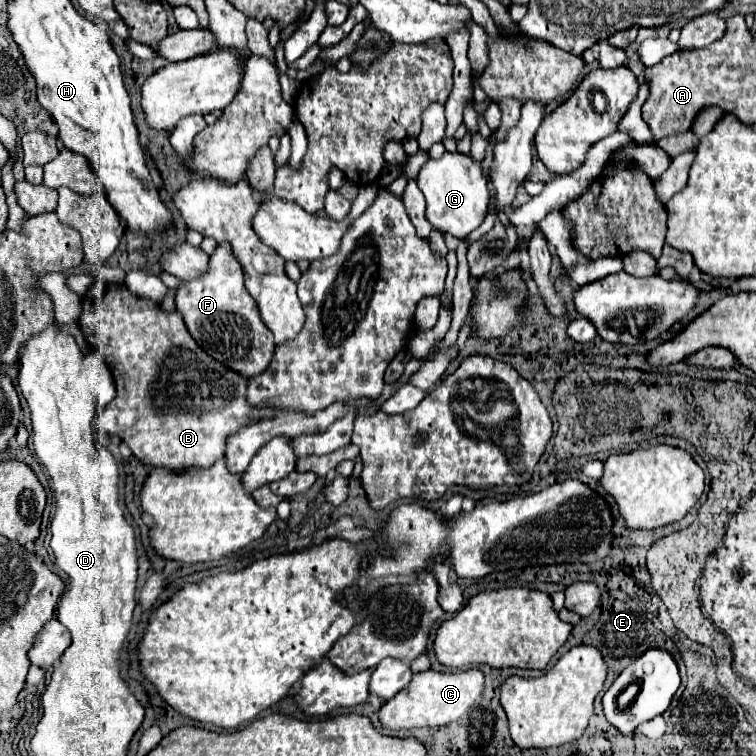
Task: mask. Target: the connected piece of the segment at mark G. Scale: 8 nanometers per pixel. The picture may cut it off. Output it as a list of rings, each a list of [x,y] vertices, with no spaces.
[[[458,152],[444,154],[438,160],[428,160],[416,180],[426,198],[426,220],[434,230],[454,238],[466,238],[484,222],[490,194],[480,162],[474,162],[470,156]]]

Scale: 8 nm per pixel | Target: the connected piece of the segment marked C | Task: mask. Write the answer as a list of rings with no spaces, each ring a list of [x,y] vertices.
[[[426,670],[412,678],[412,682],[400,690],[394,698],[390,698],[378,712],[382,728],[388,730],[410,730],[422,726],[446,726],[466,712],[480,700],[484,690],[484,676],[480,670],[464,670],[464,672],[434,672]]]

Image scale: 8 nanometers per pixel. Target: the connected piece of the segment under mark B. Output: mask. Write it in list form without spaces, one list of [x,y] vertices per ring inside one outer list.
[[[94,282],[82,298],[79,325],[91,347],[99,349],[104,345],[102,356],[116,384],[116,398],[108,404],[106,412],[94,420],[100,434],[120,438],[142,464],[168,472],[182,472],[188,468],[206,470],[212,462],[222,458],[224,438],[244,428],[248,412],[252,412],[252,406],[248,408],[248,400],[244,400],[246,378],[240,378],[240,374],[208,358],[188,334],[178,312],[164,312],[158,302],[132,294],[124,284]]]

